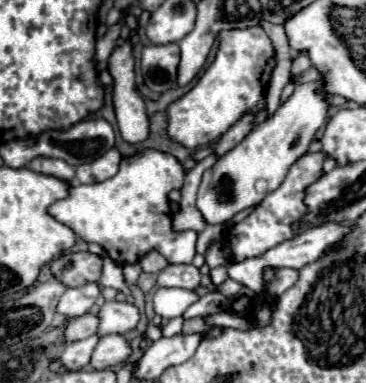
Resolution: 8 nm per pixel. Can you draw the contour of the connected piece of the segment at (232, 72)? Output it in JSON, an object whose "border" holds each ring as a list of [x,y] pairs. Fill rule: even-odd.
{"border":[[[256,25],[256,27],[246,27],[246,29],[228,29],[220,31],[218,35],[218,53],[212,65],[204,71],[204,75],[198,79],[198,83],[176,103],[170,103],[168,107],[168,135],[176,143],[182,143],[188,149],[198,149],[206,147],[212,141],[218,141],[244,113],[260,113],[266,109],[266,89],[270,81],[270,73],[276,67],[276,49],[272,39],[266,35],[266,31]]]}

